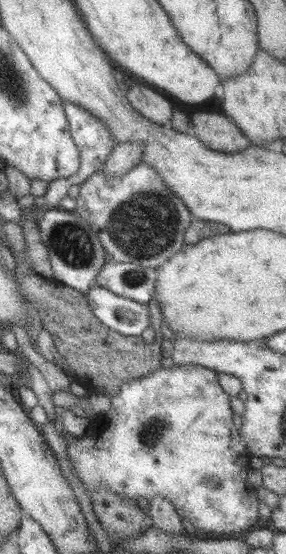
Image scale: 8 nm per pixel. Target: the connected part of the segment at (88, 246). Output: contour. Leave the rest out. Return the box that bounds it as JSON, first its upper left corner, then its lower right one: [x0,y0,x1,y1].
[38,207,109,294]

